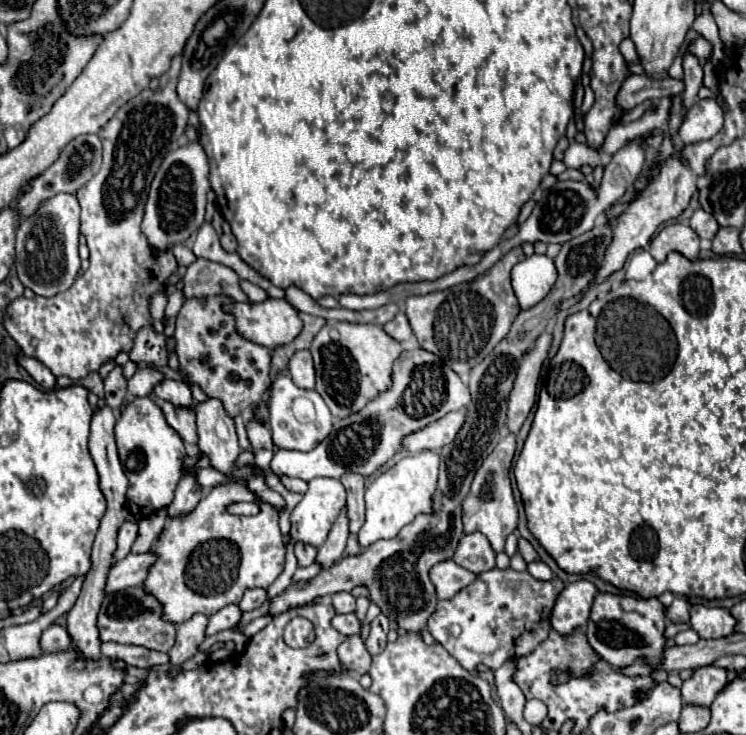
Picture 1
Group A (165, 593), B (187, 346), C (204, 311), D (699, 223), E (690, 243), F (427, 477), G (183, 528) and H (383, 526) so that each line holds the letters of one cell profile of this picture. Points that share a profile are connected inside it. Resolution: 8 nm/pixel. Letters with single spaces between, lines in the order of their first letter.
A G
B C
D
E
F H

